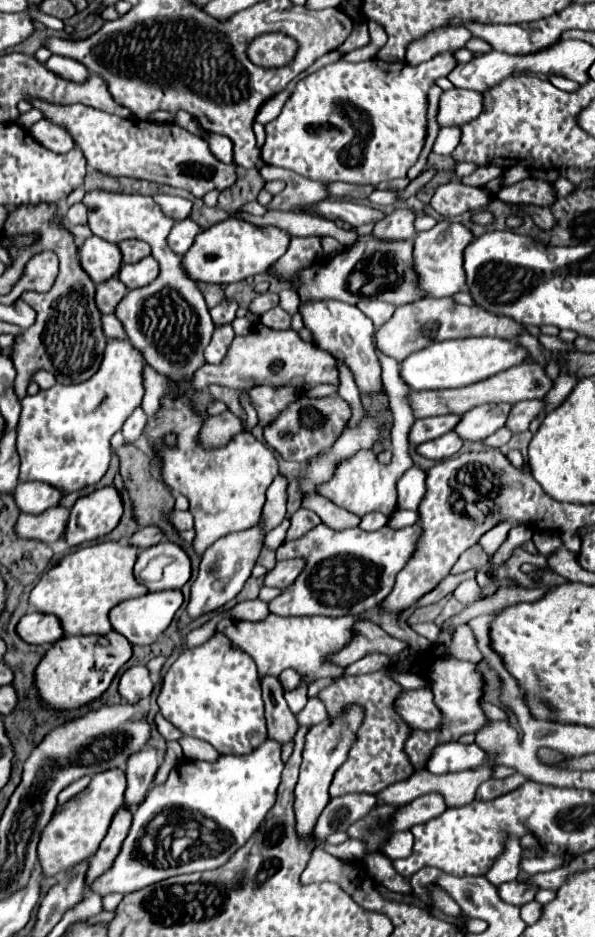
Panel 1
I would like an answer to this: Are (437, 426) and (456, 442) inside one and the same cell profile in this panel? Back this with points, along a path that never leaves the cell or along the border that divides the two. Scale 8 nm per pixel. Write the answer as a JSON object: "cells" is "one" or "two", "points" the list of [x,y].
{"cells":"two","points":[[416,447],[419,444],[424,444],[425,442],[428,442],[429,440],[440,438],[441,436],[447,434],[447,432],[454,431]]}

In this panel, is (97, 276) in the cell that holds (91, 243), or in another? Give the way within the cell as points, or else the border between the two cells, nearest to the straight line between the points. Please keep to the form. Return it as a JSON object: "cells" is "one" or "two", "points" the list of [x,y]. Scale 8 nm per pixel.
{"cells":"one","points":[[99,248],[96,266]]}

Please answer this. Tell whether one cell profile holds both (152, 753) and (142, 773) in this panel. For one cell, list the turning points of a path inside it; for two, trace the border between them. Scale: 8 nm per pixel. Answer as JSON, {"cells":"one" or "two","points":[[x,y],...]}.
{"cells":"one","points":[[142,763]]}

